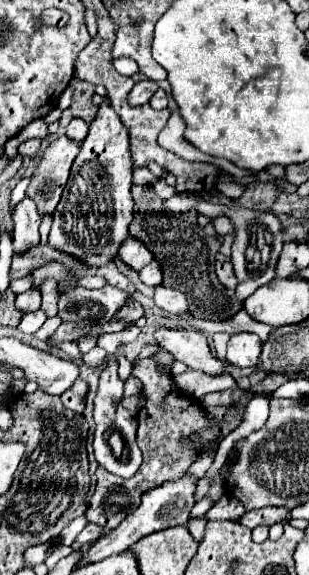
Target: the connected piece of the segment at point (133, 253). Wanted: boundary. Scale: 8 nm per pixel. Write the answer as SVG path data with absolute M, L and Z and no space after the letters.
M128 237L122 247L120 247L120 259L130 265L132 269L140 271L142 267L146 267L150 261L152 261L152 253L148 251L146 245L142 245L142 241L134 239L134 237Z

